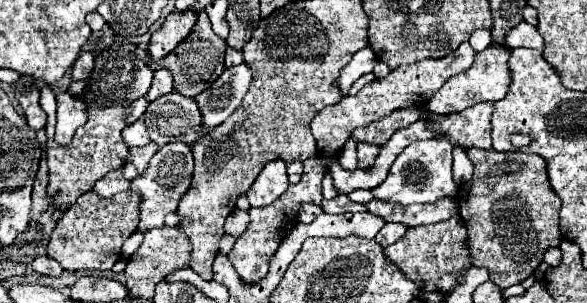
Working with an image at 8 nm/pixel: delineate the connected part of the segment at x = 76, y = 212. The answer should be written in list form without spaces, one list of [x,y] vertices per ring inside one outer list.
[[[131,190],[119,192],[111,198],[99,198],[95,192],[83,194],[69,210],[63,212],[61,220],[51,232],[47,244],[47,256],[57,260],[63,270],[111,270],[121,258],[123,242],[137,228],[137,194]]]

